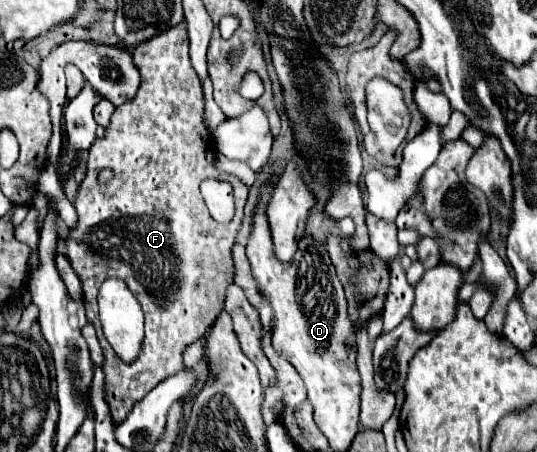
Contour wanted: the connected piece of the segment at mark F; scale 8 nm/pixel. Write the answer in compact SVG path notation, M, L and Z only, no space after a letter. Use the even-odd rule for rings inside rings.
M179 23L147 43L141 43L131 51L133 63L141 73L141 85L135 97L129 103L123 103L115 109L111 125L105 131L103 139L97 139L89 149L87 175L77 191L75 209L79 215L77 229L71 231L71 241L67 241L69 261L83 283L83 303L87 311L87 321L97 329L97 339L105 353L105 391L107 403L111 407L113 421L123 421L131 407L155 385L167 377L185 369L181 353L187 345L205 337L217 315L223 311L225 291L233 283L235 265L231 249L235 245L237 231L244 218L244 208L248 199L248 187L233 175L227 179L234 189L235 212L229 223L217 223L209 217L207 207L195 207L195 199L203 199L199 185L205 177L215 177L215 145L213 137L205 125L203 117L203 89L201 81L189 61L189 39L187 23ZM103 169L113 171L109 183L99 181ZM105 277L119 277L131 285L131 293L139 299L139 305L145 313L145 347L143 357L137 363L123 363L107 339L103 337L99 313L97 313L97 291ZM155 293L169 295L169 299L159 305L153 297Z

